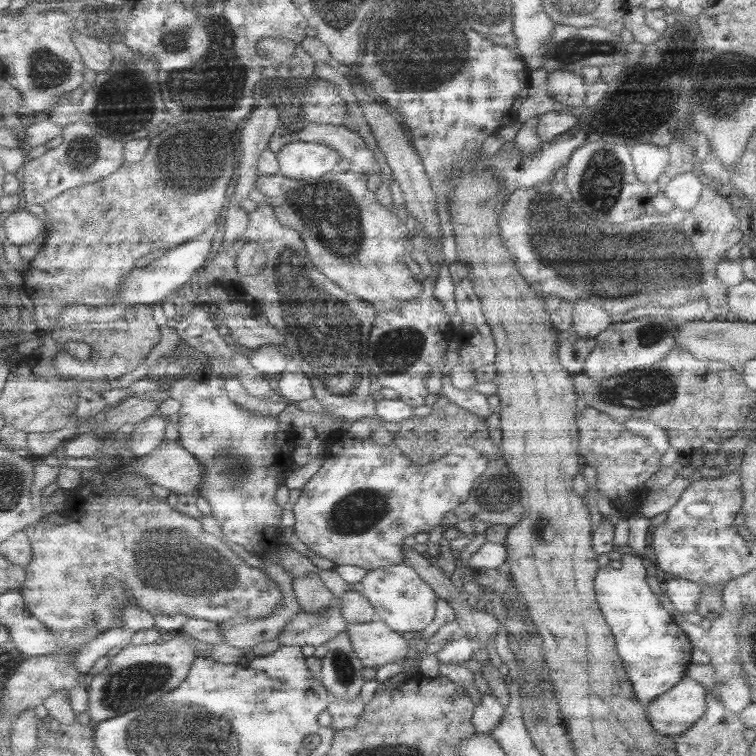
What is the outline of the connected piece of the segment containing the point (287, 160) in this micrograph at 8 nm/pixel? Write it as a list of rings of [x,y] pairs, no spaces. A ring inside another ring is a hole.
[[[293,142],[279,152],[281,176],[295,180],[319,180],[325,174],[339,172],[337,164],[343,160],[343,154],[327,144],[317,142]]]

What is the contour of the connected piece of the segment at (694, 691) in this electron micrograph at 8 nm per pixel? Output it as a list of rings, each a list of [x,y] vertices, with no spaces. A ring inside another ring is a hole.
[[[687,676],[679,686],[675,686],[675,690],[657,698],[647,710],[651,724],[663,736],[683,736],[707,716],[707,688]]]

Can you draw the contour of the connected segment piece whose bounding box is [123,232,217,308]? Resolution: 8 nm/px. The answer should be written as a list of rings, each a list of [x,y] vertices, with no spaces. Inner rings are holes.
[[[205,232],[201,236],[197,236],[195,240],[191,242],[185,242],[183,246],[175,246],[173,250],[169,250],[163,258],[157,258],[157,262],[151,262],[151,266],[145,266],[145,268],[137,268],[133,270],[133,274],[129,276],[129,280],[125,282],[125,294],[123,294],[123,300],[127,304],[135,304],[137,306],[151,306],[151,304],[161,304],[165,302],[173,290],[179,290],[183,284],[187,284],[191,280],[191,276],[201,268],[205,266],[207,262],[207,256],[211,254],[209,250],[213,248],[213,238],[215,234],[213,232]]]

